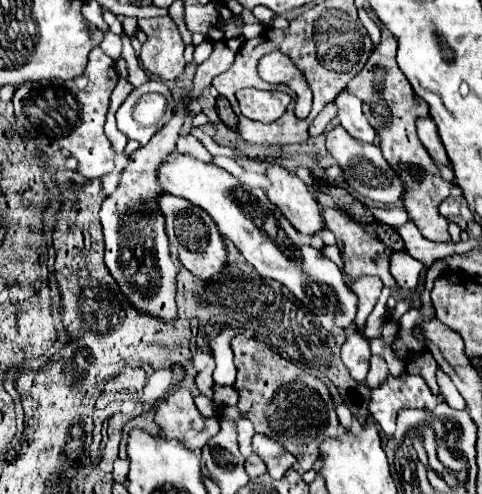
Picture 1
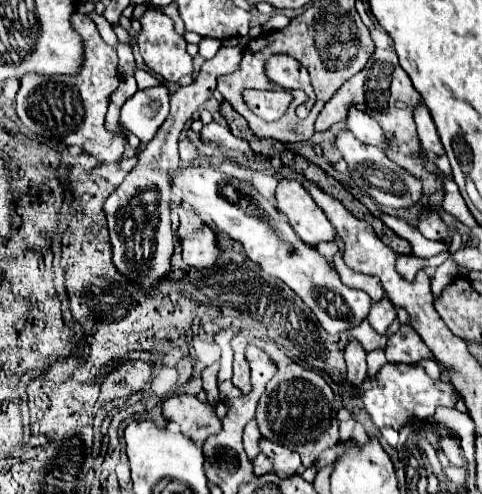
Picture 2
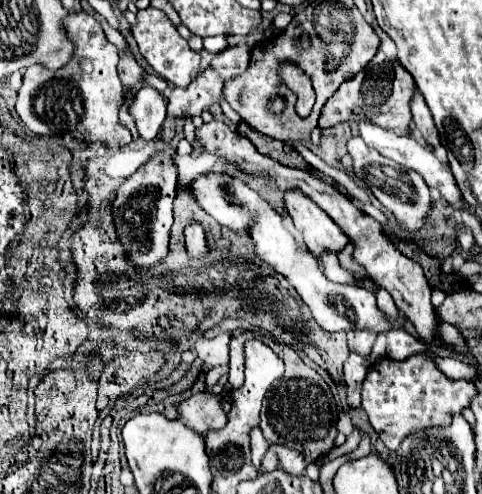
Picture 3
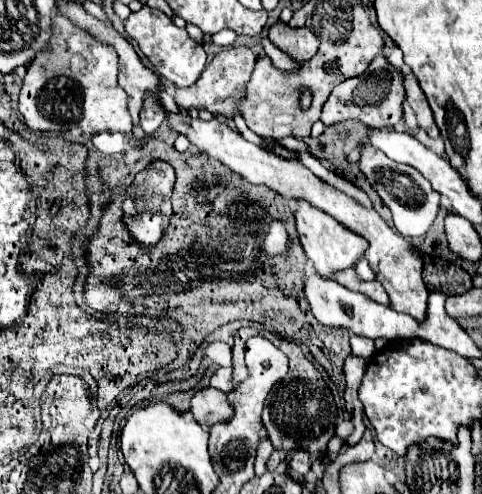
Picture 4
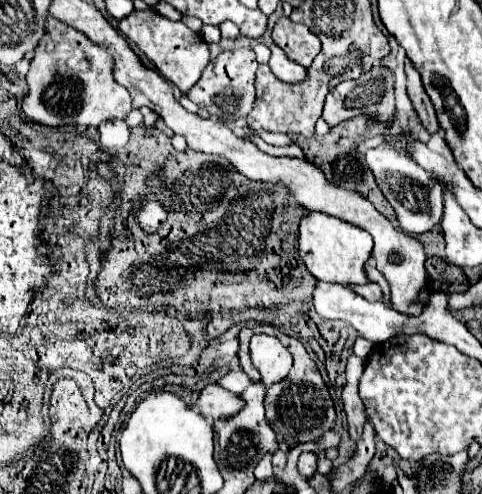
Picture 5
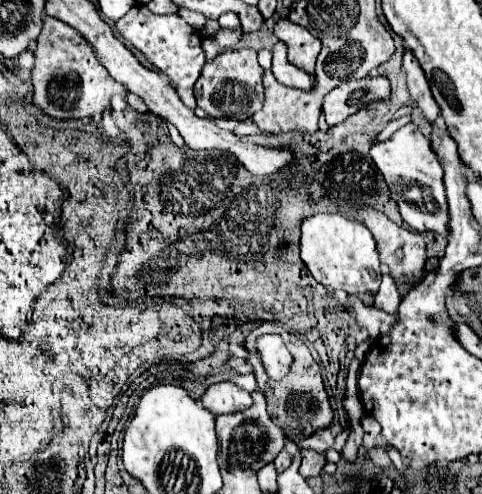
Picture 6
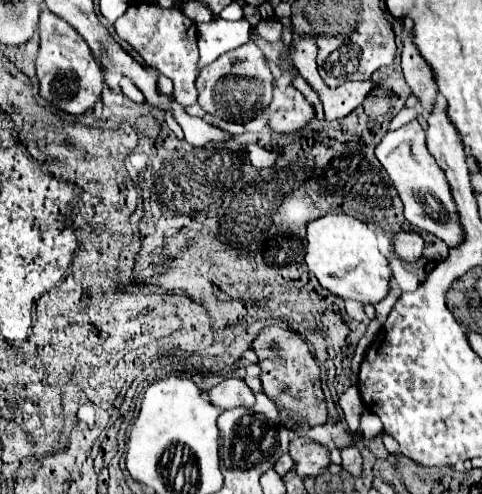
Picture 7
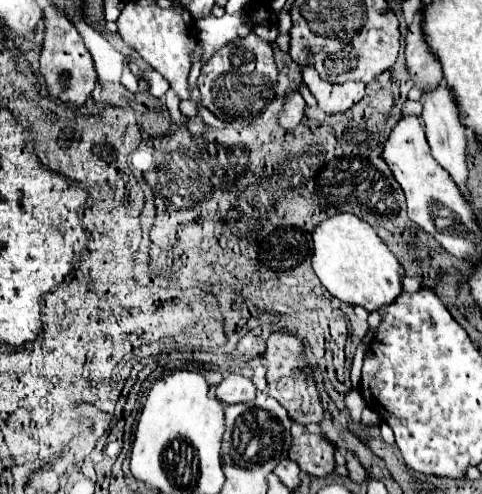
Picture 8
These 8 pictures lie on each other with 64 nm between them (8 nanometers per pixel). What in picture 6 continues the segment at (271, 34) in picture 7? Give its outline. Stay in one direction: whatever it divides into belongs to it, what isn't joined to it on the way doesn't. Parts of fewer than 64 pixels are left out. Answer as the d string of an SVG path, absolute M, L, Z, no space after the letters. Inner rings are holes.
M288 18L278 20L273 33L278 40L286 42L288 60L294 66L306 70L310 76L314 76L316 59L320 53L320 40L314 34L310 34L306 28L292 24ZM368 76L362 80L348 80L324 96L322 110L328 126L344 122L372 100L382 100L390 94L390 82L384 76Z

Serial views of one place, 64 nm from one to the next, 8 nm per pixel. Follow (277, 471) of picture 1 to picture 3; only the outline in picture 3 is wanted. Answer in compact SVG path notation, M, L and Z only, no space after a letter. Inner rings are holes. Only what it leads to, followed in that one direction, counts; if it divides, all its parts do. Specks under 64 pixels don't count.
M272 444L270 450L278 454L280 466L284 468L284 472L288 472L292 476L302 476L304 474L306 460L304 460L302 452L296 452L296 450L290 450L290 448L280 448L278 444Z

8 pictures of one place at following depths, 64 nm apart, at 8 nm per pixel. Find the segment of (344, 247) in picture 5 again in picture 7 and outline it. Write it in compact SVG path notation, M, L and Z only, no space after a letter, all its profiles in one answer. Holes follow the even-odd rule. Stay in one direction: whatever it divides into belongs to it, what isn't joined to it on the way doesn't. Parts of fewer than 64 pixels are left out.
M328 214L308 224L306 264L320 286L334 296L362 304L378 304L390 290L392 270L390 258L380 252L376 242L376 232L370 224L348 214Z

